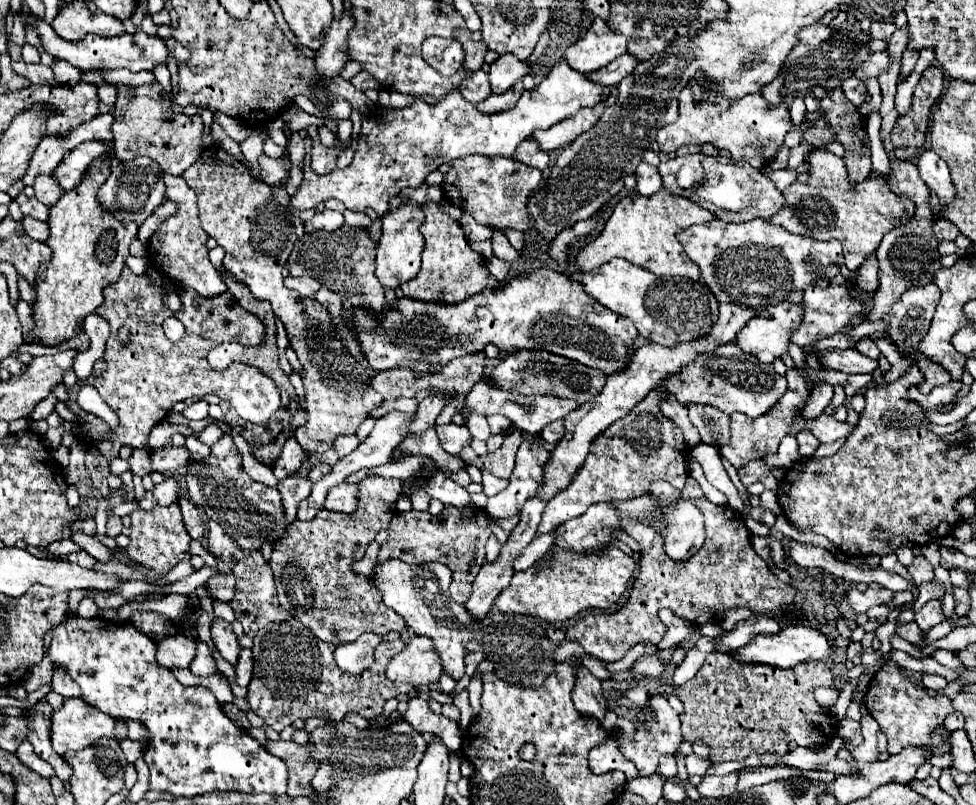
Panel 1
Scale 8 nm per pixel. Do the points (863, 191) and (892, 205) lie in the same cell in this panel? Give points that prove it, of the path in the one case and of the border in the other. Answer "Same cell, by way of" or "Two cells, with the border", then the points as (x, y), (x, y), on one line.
Same cell, by way of (877, 200)

